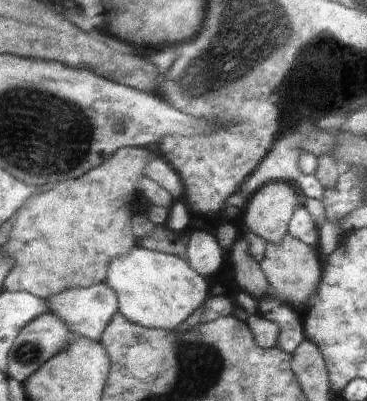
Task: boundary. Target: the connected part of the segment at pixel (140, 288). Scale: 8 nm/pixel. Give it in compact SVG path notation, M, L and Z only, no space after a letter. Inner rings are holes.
M133 248L121 256L115 256L107 264L106 279L103 280L109 290L117 296L117 310L135 324L152 329L176 330L180 328L209 296L209 286L195 272L194 267L179 255L165 254L146 248Z

